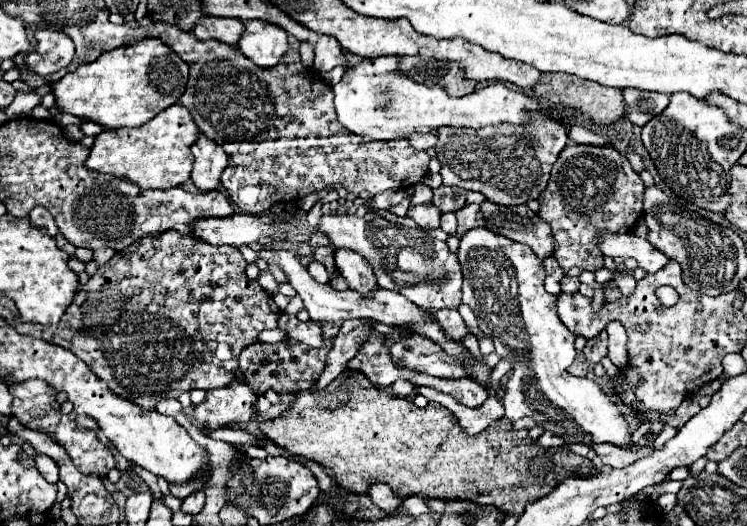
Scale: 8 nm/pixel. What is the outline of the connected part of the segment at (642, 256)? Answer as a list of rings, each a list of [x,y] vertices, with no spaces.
[[[607,232],[603,234],[599,248],[605,256],[611,256],[611,258],[635,258],[647,274],[659,272],[669,262],[669,258],[663,252],[659,252],[655,246],[649,244],[649,240],[639,238],[631,232],[625,232],[625,234]]]

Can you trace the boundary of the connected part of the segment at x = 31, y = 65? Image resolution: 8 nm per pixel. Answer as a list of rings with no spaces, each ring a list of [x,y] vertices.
[[[39,28],[39,32],[35,32],[35,40],[37,40],[37,46],[33,52],[25,56],[25,64],[31,72],[43,78],[69,66],[71,60],[75,58],[73,40],[63,32]]]

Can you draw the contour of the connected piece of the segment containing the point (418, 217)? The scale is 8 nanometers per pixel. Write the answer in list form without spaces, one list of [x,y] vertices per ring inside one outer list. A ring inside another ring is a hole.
[[[427,202],[427,204],[415,204],[415,206],[409,208],[407,216],[413,218],[419,228],[423,228],[423,230],[433,230],[433,228],[439,228],[441,210],[439,210],[437,206],[433,206],[431,202]]]

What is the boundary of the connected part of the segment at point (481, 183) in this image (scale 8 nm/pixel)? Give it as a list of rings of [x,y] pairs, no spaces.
[[[535,114],[533,124],[527,126],[499,124],[481,130],[439,128],[437,138],[435,152],[443,166],[443,184],[481,192],[487,200],[503,206],[527,204],[529,200],[539,198],[547,188],[551,166],[569,140],[563,124],[539,114]]]

